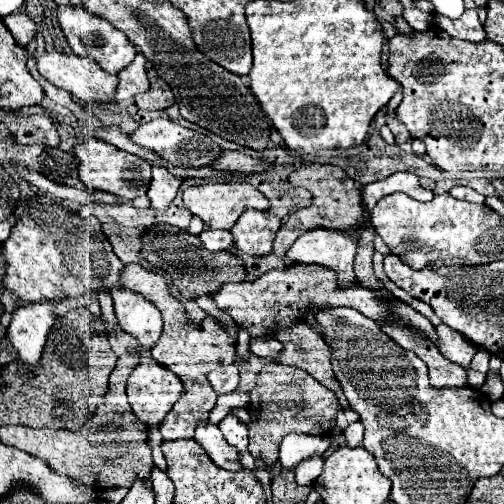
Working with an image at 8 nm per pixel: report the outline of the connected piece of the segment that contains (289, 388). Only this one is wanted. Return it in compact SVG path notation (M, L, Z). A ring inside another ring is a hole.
M270 362L264 370L256 374L256 386L250 392L248 412L252 420L248 422L250 454L264 456L268 464L278 460L279 446L286 434L326 434L328 422L336 418L340 404L332 390L316 382L308 372L296 366L286 366L280 362Z

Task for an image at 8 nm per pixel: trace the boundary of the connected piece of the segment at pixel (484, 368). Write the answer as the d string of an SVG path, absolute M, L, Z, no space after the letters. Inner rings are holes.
M478 350L472 358L472 364L468 364L468 368L464 370L478 370L482 374L488 372L488 360L490 360L490 354L486 350Z

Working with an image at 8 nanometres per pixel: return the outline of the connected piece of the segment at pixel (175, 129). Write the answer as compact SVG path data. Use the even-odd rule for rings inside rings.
M170 118L152 120L130 134L136 144L154 150L176 166L206 166L212 162L212 152L190 146L194 136L196 132L190 132L190 128L172 122Z

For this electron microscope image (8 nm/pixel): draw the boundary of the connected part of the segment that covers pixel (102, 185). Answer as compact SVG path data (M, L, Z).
M88 138L84 142L78 142L74 146L74 154L80 158L80 178L86 186L94 190L104 190L110 194L116 194L124 200L134 200L136 196L142 196L148 192L150 186L150 162L144 158L138 158L130 152L118 150L116 146L102 142L98 138Z

